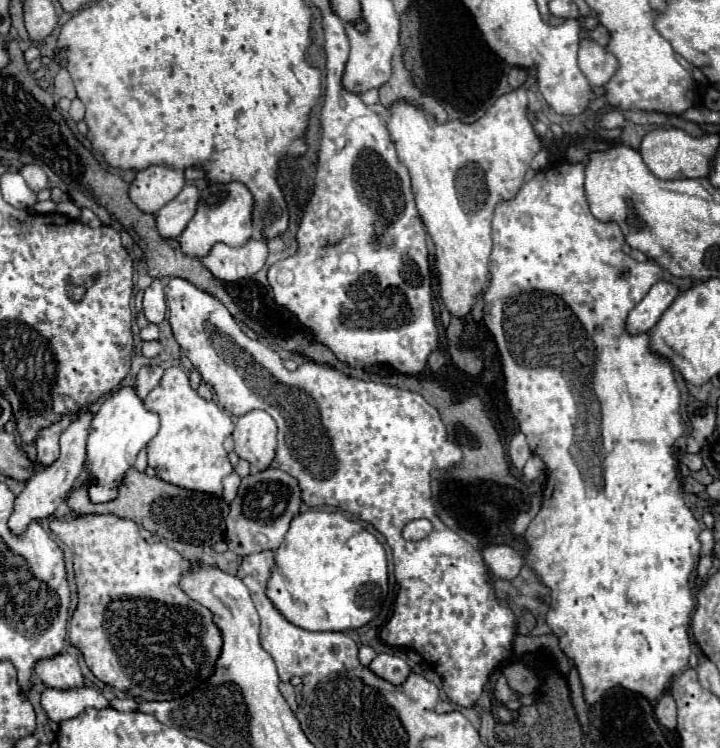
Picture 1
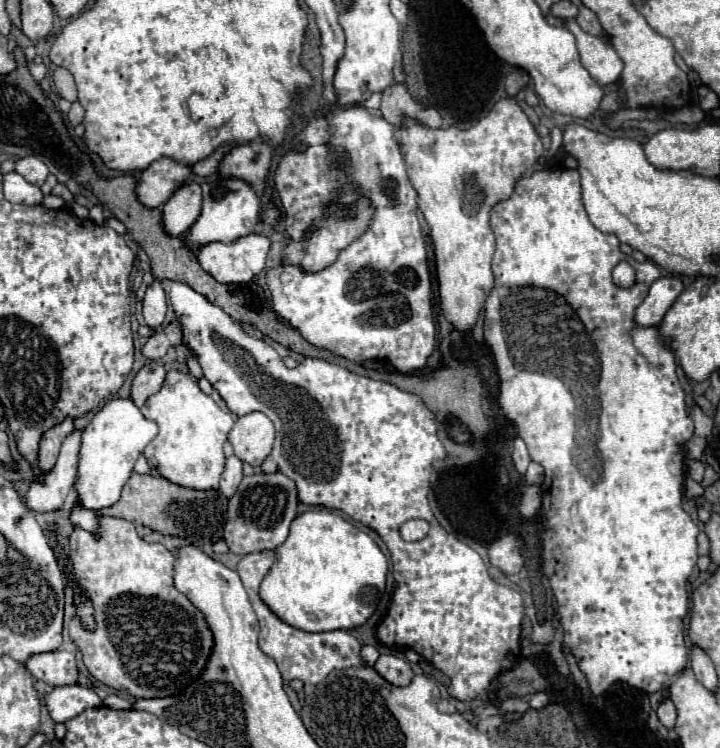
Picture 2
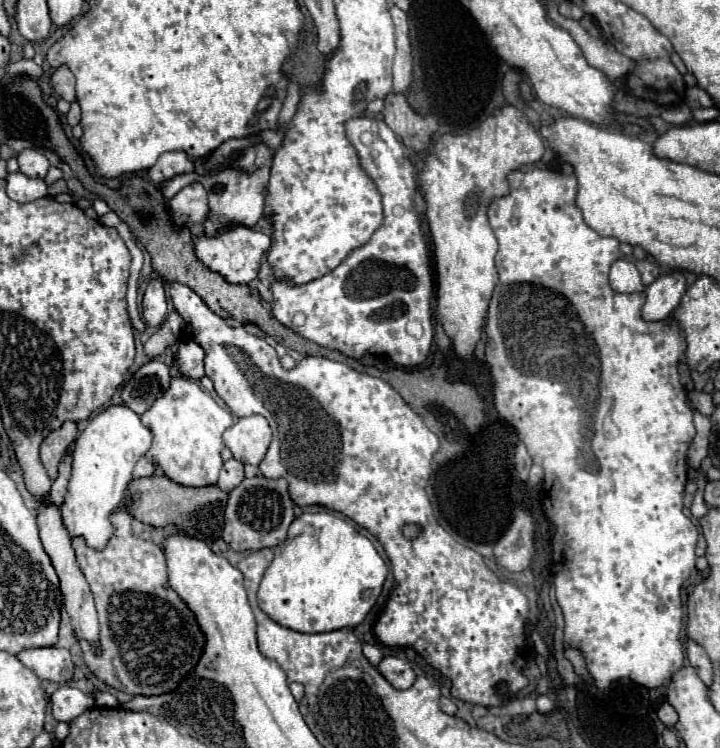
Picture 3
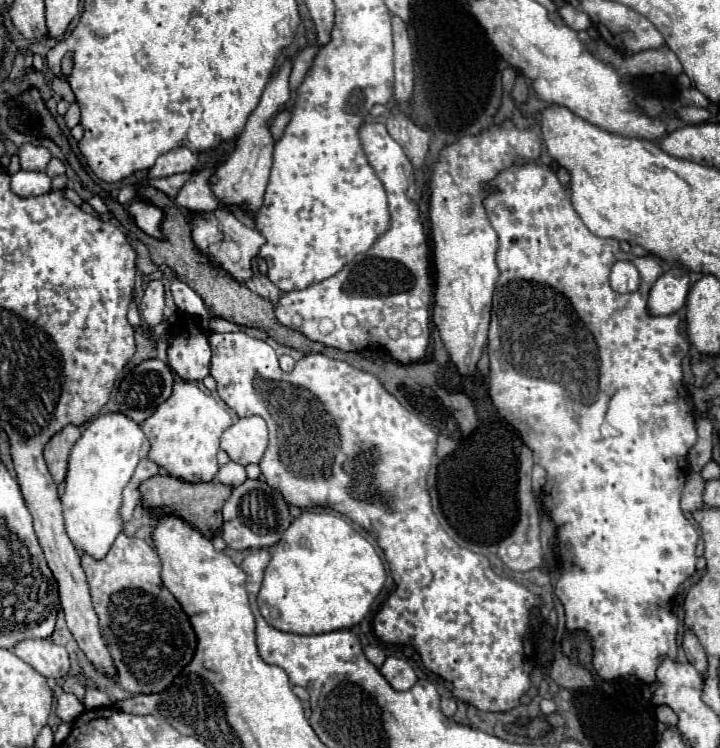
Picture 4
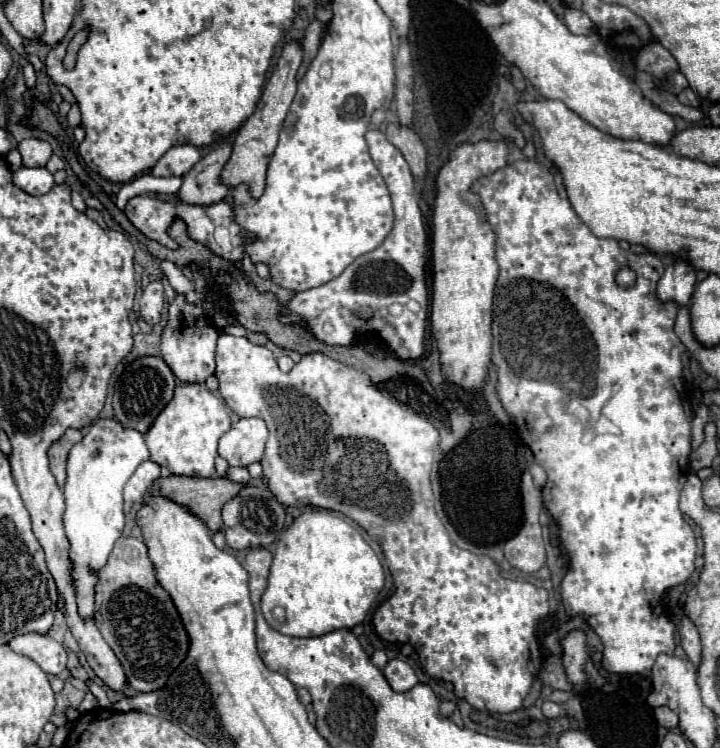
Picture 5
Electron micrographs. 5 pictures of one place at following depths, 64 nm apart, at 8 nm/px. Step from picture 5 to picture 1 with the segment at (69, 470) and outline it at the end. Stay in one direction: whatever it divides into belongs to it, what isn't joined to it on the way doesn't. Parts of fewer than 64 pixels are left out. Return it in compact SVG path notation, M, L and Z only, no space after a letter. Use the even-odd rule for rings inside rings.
M120 388L110 394L100 410L92 418L86 442L86 464L88 470L88 498L92 504L110 502L118 494L118 486L124 474L134 466L136 454L158 434L160 420L154 412L148 412L134 388Z

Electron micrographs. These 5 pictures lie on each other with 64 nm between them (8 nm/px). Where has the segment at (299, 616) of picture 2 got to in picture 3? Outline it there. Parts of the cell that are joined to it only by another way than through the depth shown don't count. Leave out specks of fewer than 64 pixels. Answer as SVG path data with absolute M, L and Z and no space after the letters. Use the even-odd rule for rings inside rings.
M326 508L294 518L288 538L272 550L274 560L260 582L258 606L280 626L304 634L358 626L376 604L388 574L378 540L344 514Z

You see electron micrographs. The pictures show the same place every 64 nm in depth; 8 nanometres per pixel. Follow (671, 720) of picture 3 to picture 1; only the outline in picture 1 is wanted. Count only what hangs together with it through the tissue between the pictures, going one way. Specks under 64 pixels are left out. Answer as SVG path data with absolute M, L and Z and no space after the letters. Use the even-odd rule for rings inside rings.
M664 692L662 698L658 700L658 706L656 706L656 718L658 722L668 728L668 730L674 730L676 728L676 704L670 696L670 692Z

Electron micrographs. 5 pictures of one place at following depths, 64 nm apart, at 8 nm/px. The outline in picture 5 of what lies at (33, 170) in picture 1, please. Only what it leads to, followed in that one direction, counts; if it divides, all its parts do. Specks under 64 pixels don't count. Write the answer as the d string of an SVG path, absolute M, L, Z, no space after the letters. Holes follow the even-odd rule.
M26 138L18 144L24 166L46 166L52 156L52 146L40 138Z

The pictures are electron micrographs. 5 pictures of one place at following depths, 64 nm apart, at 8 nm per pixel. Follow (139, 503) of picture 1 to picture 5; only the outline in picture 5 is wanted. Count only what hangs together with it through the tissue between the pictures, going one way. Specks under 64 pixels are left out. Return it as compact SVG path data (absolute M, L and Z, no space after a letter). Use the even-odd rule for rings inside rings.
M170 476L170 478L158 478L150 492L166 496L178 504L184 504L190 508L192 514L196 514L198 518L204 520L204 524L210 528L210 532L218 532L222 528L222 506L232 500L240 490L244 488L244 484L232 482L228 478L186 478L186 476Z

